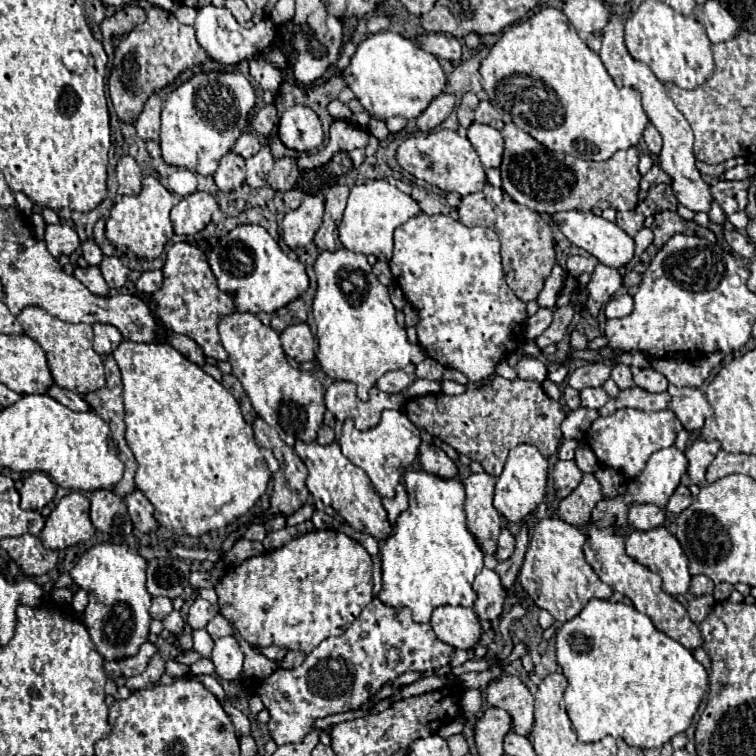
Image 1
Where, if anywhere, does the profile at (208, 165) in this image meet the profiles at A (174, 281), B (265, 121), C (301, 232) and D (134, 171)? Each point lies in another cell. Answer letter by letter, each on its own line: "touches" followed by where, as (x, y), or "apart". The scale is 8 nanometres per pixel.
A: apart
B: touches (250, 116)
C: apart
D: apart

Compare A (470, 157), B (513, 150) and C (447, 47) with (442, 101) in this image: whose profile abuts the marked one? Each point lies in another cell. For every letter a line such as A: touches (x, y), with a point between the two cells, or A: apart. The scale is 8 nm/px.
A: touches (429, 130)
B: apart
C: apart

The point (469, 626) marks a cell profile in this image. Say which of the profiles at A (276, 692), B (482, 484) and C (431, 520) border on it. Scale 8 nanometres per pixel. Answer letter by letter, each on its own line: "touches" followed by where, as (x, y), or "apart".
A: touches (439, 638)
B: apart
C: touches (449, 605)

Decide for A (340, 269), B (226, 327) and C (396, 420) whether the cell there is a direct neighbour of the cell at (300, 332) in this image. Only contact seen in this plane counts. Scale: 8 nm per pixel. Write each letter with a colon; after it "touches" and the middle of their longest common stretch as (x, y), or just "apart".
A: touches (316, 347)
B: touches (281, 345)
C: apart

